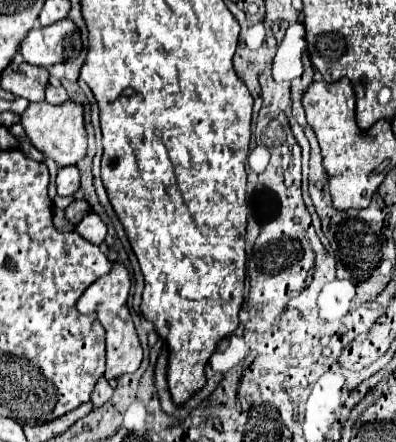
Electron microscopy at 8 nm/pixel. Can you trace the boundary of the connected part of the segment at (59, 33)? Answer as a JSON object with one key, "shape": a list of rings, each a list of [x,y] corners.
{"shape":[[[69,18],[65,22],[57,22],[57,26],[37,28],[21,42],[21,54],[25,62],[35,66],[53,66],[59,62],[75,60],[83,50],[81,32]]]}

